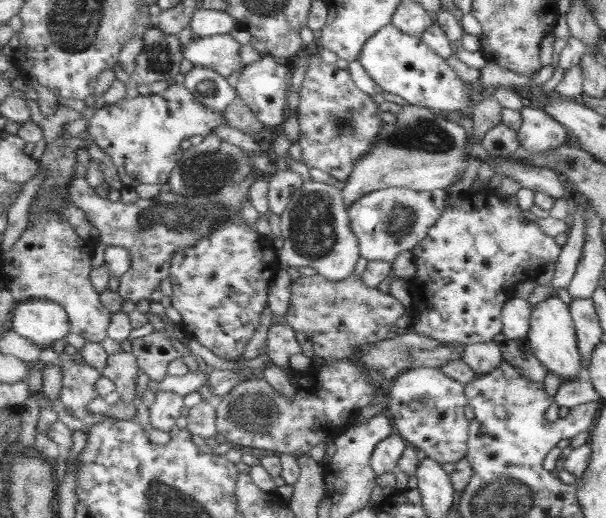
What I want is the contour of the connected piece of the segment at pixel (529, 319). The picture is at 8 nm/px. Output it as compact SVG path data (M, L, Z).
M524 298L511 299L503 311L503 333L510 339L527 339L533 327L534 310L535 306Z

